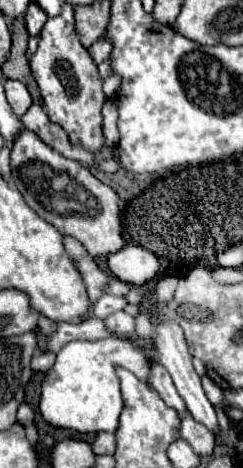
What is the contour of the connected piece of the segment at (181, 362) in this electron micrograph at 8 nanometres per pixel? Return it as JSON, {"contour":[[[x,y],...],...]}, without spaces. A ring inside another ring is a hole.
{"contour":[[[162,322],[162,324],[154,326],[154,334],[156,334],[156,354],[158,354],[158,360],[168,370],[168,374],[172,376],[172,380],[176,384],[176,390],[184,398],[184,402],[186,402],[188,412],[192,414],[192,418],[196,422],[204,424],[206,428],[210,428],[212,432],[220,432],[218,420],[216,420],[216,414],[214,414],[214,408],[208,402],[208,398],[206,398],[206,394],[204,394],[204,390],[200,386],[200,376],[192,368],[192,356],[188,352],[186,338],[184,338],[180,326],[176,326],[174,322]]]}

